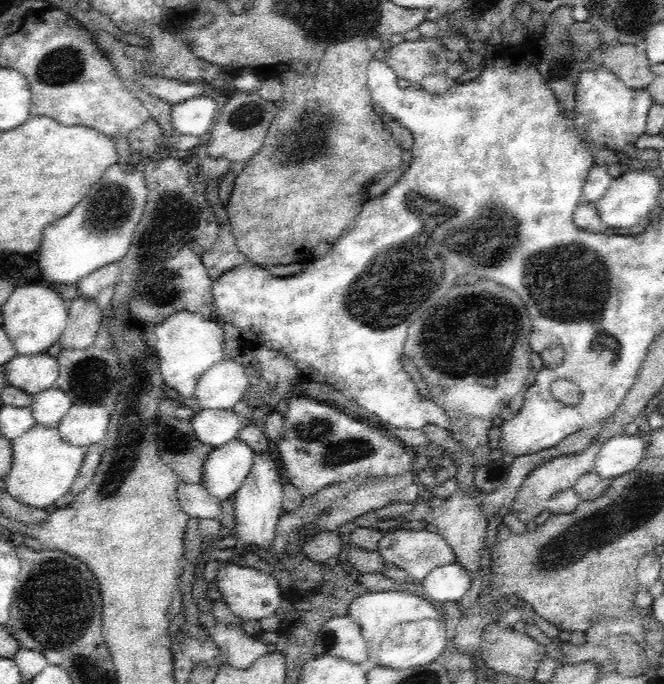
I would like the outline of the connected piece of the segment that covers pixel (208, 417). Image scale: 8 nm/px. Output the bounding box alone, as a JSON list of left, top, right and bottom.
[193,409,245,446]

